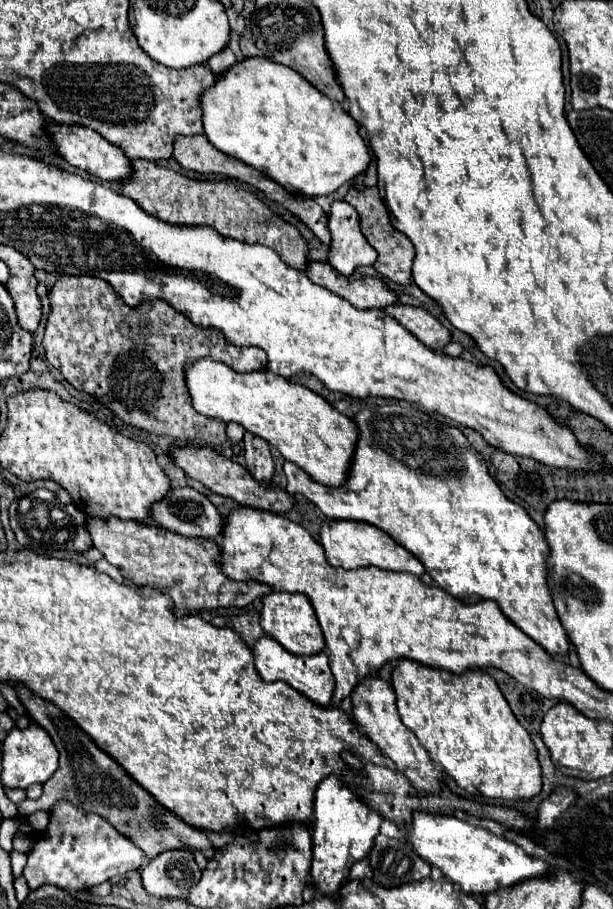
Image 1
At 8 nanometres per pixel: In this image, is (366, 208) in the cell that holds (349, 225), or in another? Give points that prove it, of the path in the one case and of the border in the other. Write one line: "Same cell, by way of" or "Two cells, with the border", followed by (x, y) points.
Two cells, with the border (343, 199), (352, 206), (352, 209), (357, 211), (363, 236), (379, 254), (371, 268)

